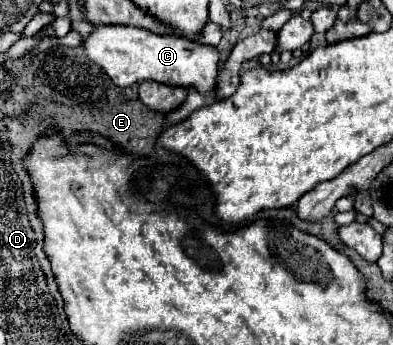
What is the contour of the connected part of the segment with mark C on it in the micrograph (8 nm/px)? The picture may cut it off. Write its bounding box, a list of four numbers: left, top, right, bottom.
[81,24,219,94]

